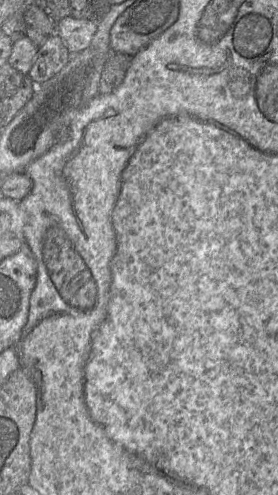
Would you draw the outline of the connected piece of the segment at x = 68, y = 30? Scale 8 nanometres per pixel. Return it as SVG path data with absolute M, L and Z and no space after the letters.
M65 17L56 23L57 34L72 55L89 48L98 29L98 24L88 19Z

